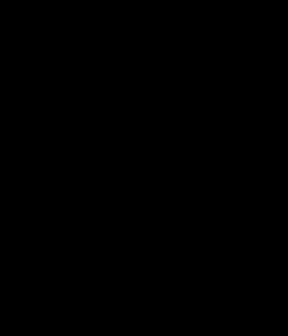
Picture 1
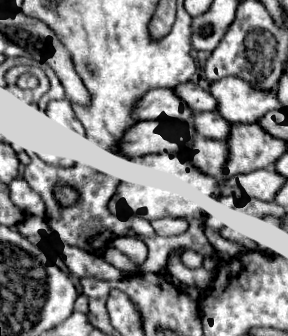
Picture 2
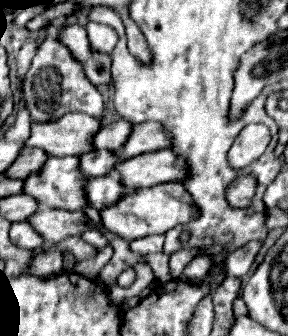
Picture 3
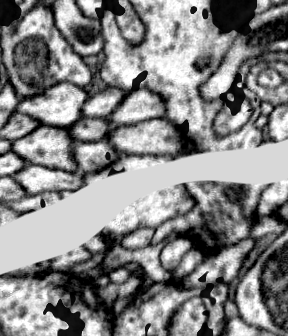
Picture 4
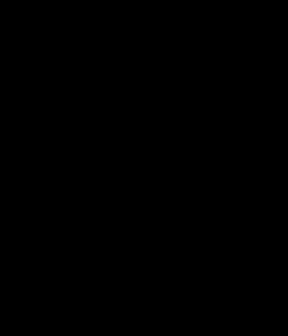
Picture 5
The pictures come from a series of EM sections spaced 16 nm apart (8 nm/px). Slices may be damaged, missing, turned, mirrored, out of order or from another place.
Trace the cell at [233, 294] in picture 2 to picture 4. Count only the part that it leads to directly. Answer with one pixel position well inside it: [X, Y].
[31, 306]

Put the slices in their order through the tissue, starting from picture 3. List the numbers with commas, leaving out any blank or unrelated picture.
3, 2, 4

